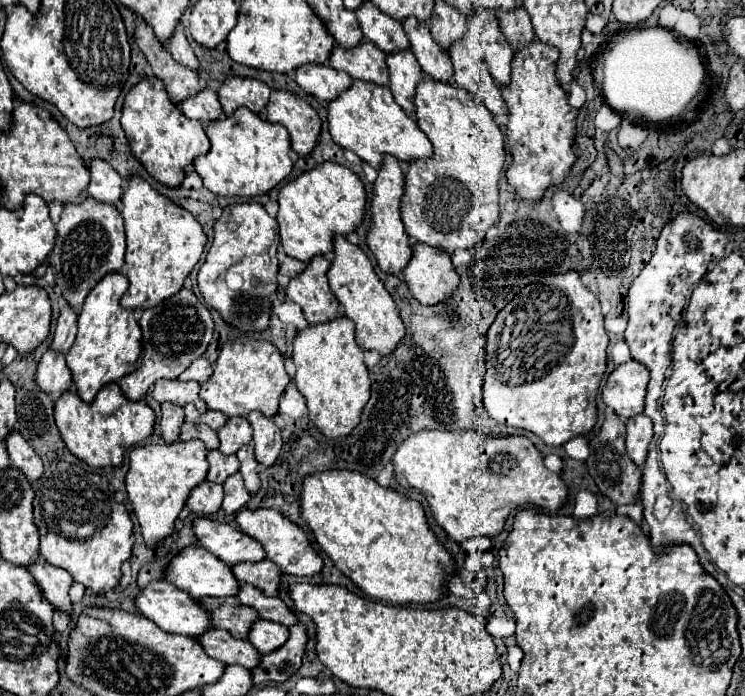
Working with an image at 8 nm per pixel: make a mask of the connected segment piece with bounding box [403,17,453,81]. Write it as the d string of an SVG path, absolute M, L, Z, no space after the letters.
M409 17L409 21L403 21L403 29L409 37L411 49L423 67L423 73L427 73L433 79L439 81L453 81L453 65L451 57L433 41L433 35L429 33L429 25L425 21L417 21L415 17Z

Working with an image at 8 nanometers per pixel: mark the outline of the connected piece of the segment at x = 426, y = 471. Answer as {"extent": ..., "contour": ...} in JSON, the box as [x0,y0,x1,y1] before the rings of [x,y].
{"extent":[393,429,567,543],"contour":[[[425,429],[425,431],[419,431],[419,433],[409,435],[409,437],[401,443],[401,447],[397,449],[397,453],[393,455],[393,467],[395,467],[395,475],[405,477],[411,487],[415,487],[415,489],[419,489],[419,491],[425,493],[435,521],[443,527],[443,531],[449,535],[449,539],[453,539],[453,541],[457,541],[457,543],[459,543],[459,541],[465,541],[465,539],[469,539],[469,537],[475,537],[475,535],[485,535],[485,537],[495,537],[495,535],[499,535],[501,529],[503,529],[503,525],[505,525],[505,519],[509,517],[509,513],[511,513],[515,507],[523,505],[523,503],[533,503],[533,505],[539,505],[539,507],[543,507],[543,509],[557,511],[557,509],[565,503],[565,499],[567,499],[567,487],[565,487],[565,483],[561,481],[561,477],[559,477],[557,473],[551,473],[551,471],[543,465],[543,455],[541,455],[541,453],[535,449],[535,445],[533,445],[527,437],[523,437],[523,435],[485,437],[485,435],[477,433],[477,431],[427,431],[427,429]]]}

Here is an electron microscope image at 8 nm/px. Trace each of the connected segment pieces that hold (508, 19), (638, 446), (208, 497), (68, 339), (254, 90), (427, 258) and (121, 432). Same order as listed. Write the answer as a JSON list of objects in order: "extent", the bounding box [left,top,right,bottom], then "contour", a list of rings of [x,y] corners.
[{"extent":[495,7,533,49],"contour":[[[523,7],[511,9],[509,13],[495,13],[499,19],[499,25],[503,29],[503,35],[507,37],[507,41],[511,43],[513,49],[521,49],[525,47],[533,37],[533,25],[529,21],[529,15],[525,13]]]},{"extent":[627,413,653,465],"contour":[[[639,413],[637,417],[631,417],[627,421],[627,455],[637,465],[645,461],[651,437],[653,437],[653,425],[647,415]]]},{"extent":[187,481,223,515],"contour":[[[203,481],[201,485],[197,485],[187,499],[187,507],[193,513],[201,513],[201,515],[213,515],[223,501],[223,487],[219,483],[211,483],[211,481]]]},{"extent":[51,303,77,353],"contour":[[[63,303],[61,307],[61,315],[57,319],[57,329],[55,329],[55,337],[51,347],[57,351],[67,353],[75,341],[75,333],[77,333],[77,311],[69,309],[67,303]]]},{"extent":[219,75,271,115],"contour":[[[229,75],[219,89],[219,101],[225,115],[231,115],[237,107],[243,105],[255,113],[263,113],[269,101],[269,93],[271,89],[261,79]]]},{"extent":[401,243,459,305],"contour":[[[421,243],[413,245],[413,257],[401,275],[411,295],[423,305],[447,301],[459,283],[449,253],[441,253],[439,249]]]},{"extent":[53,383,155,467],"contour":[[[115,383],[105,385],[91,403],[81,401],[75,389],[69,389],[55,401],[53,411],[67,449],[91,467],[121,465],[125,451],[147,439],[155,425],[153,409],[143,401],[129,401]]]}]

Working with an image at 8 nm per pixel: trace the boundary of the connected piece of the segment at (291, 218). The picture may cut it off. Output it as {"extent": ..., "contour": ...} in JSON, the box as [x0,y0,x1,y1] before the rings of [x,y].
{"extent":[277,161,365,263],"contour":[[[333,161],[315,165],[279,189],[277,223],[285,253],[307,263],[315,255],[333,251],[333,235],[353,231],[361,223],[363,209],[365,189],[357,173]]]}

